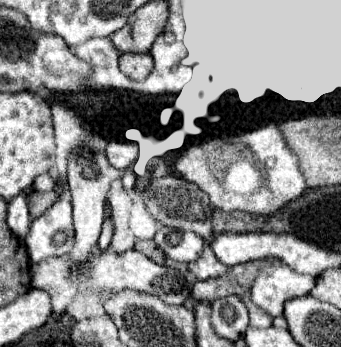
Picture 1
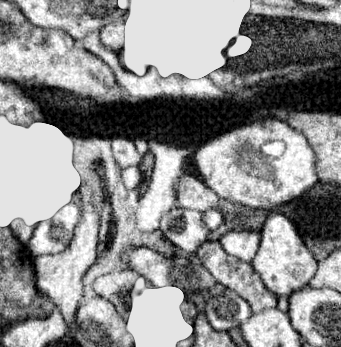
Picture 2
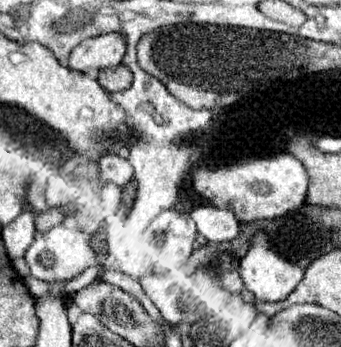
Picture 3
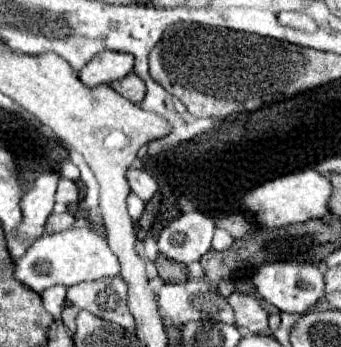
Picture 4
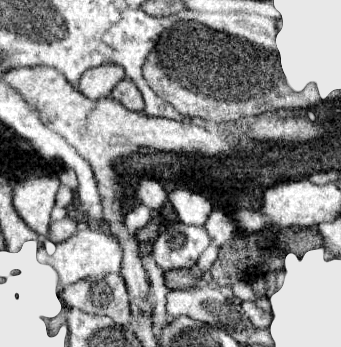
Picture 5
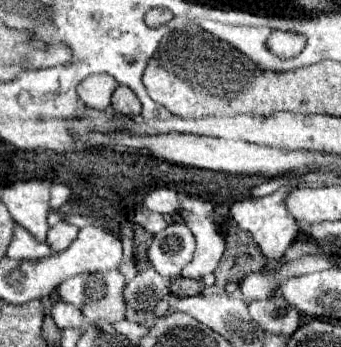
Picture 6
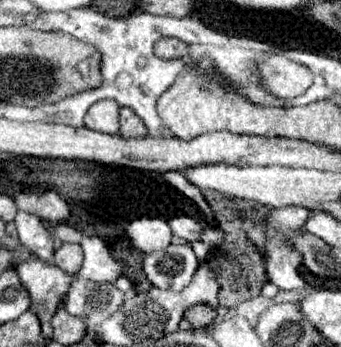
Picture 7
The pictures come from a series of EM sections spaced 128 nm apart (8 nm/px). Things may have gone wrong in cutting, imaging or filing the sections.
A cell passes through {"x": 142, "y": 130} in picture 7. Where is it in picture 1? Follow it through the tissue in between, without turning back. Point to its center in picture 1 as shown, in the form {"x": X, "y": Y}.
{"x": 137, "y": 66}

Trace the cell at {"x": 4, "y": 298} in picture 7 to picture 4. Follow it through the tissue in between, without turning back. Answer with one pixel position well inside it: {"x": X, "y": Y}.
{"x": 77, "y": 255}

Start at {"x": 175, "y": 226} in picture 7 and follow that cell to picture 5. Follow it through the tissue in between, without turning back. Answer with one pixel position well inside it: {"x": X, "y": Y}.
{"x": 151, "y": 193}

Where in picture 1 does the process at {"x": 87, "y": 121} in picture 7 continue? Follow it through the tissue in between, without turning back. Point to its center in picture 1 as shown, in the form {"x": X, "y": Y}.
{"x": 144, "y": 27}

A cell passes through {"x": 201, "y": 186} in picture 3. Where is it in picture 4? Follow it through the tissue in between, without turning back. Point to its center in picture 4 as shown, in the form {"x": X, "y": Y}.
{"x": 302, "y": 196}

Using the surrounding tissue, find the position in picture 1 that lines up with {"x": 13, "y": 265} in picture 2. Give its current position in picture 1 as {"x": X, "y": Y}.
{"x": 11, "y": 277}

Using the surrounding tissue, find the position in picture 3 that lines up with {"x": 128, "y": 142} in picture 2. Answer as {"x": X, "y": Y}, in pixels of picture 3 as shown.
{"x": 110, "y": 153}

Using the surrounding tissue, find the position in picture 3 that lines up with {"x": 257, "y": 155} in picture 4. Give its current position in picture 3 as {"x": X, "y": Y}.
{"x": 240, "y": 152}

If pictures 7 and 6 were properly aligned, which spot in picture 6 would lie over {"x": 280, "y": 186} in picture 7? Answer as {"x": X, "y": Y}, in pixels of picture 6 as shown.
{"x": 271, "y": 165}

